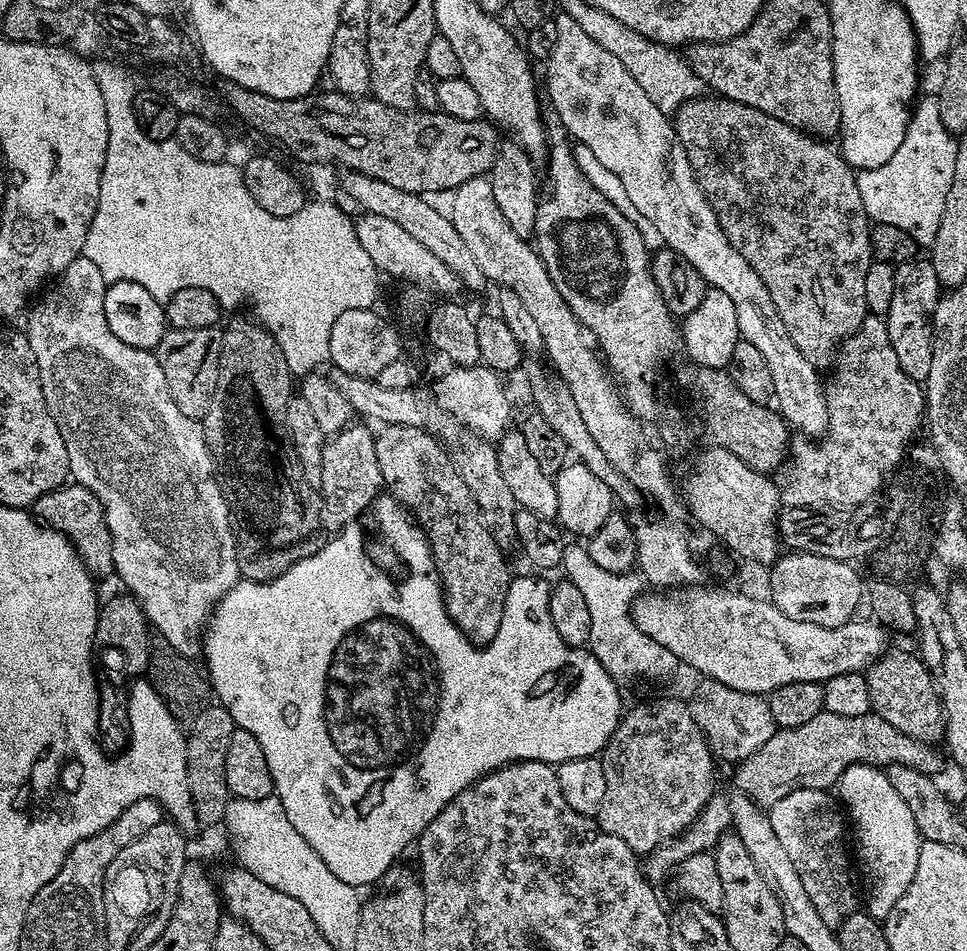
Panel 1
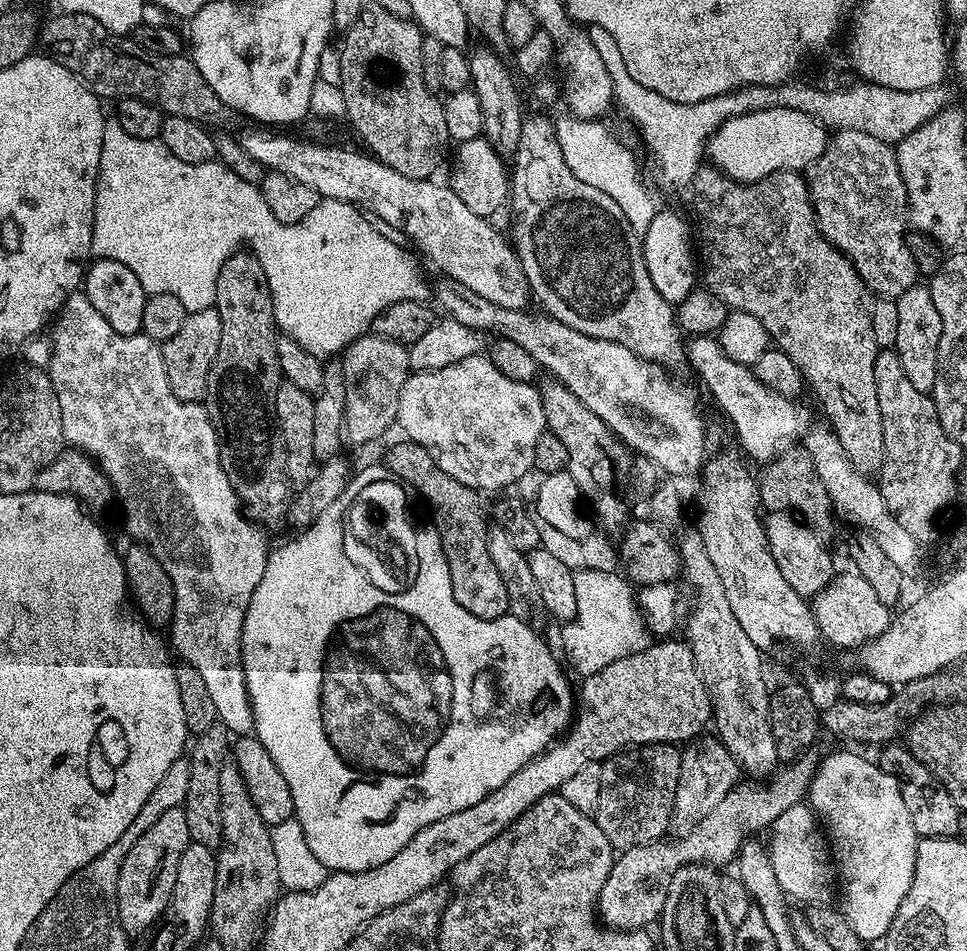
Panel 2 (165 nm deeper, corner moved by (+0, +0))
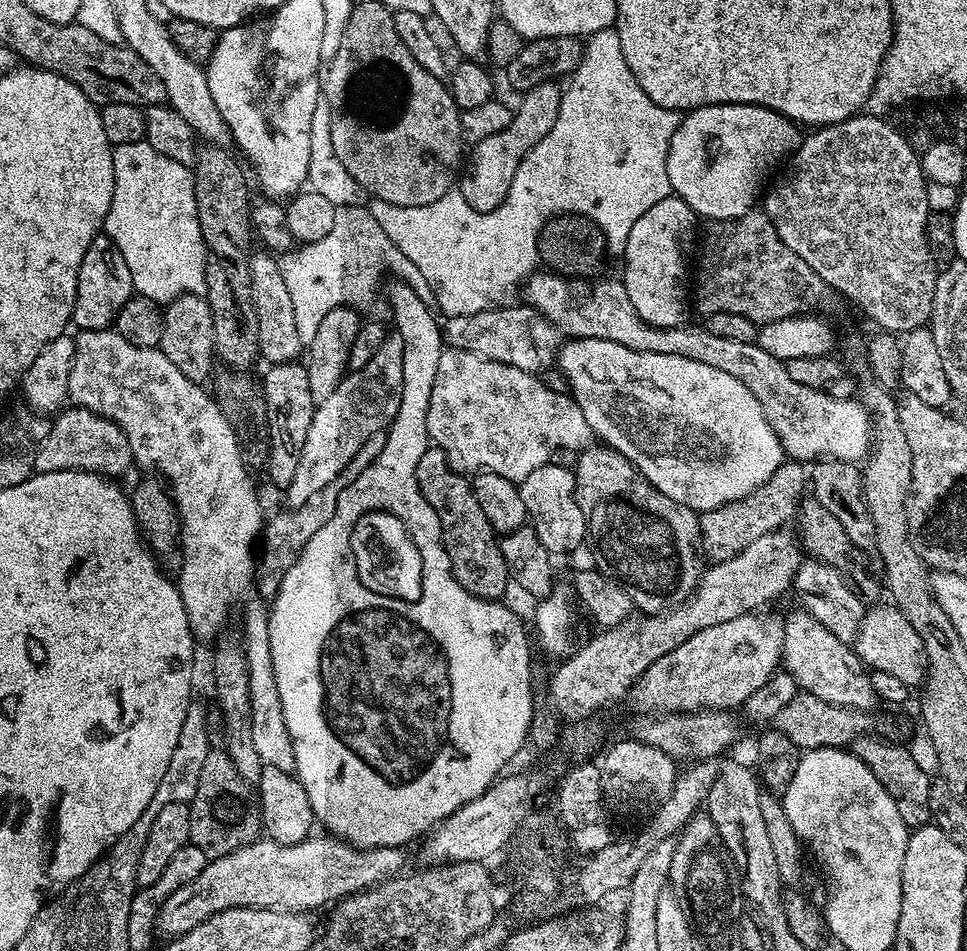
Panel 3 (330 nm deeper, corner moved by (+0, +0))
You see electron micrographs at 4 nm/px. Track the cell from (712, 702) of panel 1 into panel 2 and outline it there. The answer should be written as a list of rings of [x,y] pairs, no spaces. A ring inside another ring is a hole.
[[[711,739],[689,743],[685,747],[688,749],[683,749],[680,757],[676,801],[672,807],[677,825],[679,823],[684,824],[683,826],[696,824],[706,814],[710,814],[710,810],[714,810],[714,806],[718,806],[718,802],[722,802],[722,798],[726,798],[726,794],[730,794],[732,788],[741,783],[742,769],[738,761],[719,739]]]

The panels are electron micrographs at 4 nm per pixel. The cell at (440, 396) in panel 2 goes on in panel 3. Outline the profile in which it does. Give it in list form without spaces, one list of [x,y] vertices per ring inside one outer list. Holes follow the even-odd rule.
[[[445,347],[438,361],[434,390],[430,390],[430,410],[426,414],[429,441],[441,448],[451,461],[452,469],[465,474],[493,472],[517,482],[530,478],[538,466],[548,463],[550,454],[559,448],[579,453],[593,443],[592,427],[569,394],[558,394],[543,384],[539,375],[494,362],[470,350]]]

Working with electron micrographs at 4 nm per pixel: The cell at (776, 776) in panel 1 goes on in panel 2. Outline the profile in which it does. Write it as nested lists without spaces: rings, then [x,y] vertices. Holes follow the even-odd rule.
[[[801,754],[772,772],[770,776],[772,785],[769,788],[763,788],[760,782],[752,782],[756,784],[747,784],[747,782],[737,784],[735,788],[730,790],[730,794],[726,794],[726,798],[722,798],[722,802],[718,802],[718,806],[714,806],[714,810],[710,810],[710,814],[706,814],[699,822],[691,825],[685,831],[688,832],[685,836],[678,837],[676,844],[667,844],[667,839],[661,838],[653,840],[650,844],[623,849],[613,859],[610,874],[600,891],[599,919],[607,927],[622,932],[635,932],[647,929],[649,927],[647,924],[655,925],[660,919],[660,913],[664,911],[664,899],[668,893],[670,878],[673,874],[680,868],[685,868],[688,864],[721,866],[720,864],[728,864],[731,860],[733,863],[739,857],[740,845],[745,843],[746,838],[753,834],[760,834],[756,832],[762,831],[763,828],[764,831],[771,829],[772,823],[778,818],[778,814],[790,810],[790,806],[801,803],[807,797],[808,788],[812,784],[812,779],[816,773],[817,763],[817,757],[812,757],[812,754]]]

